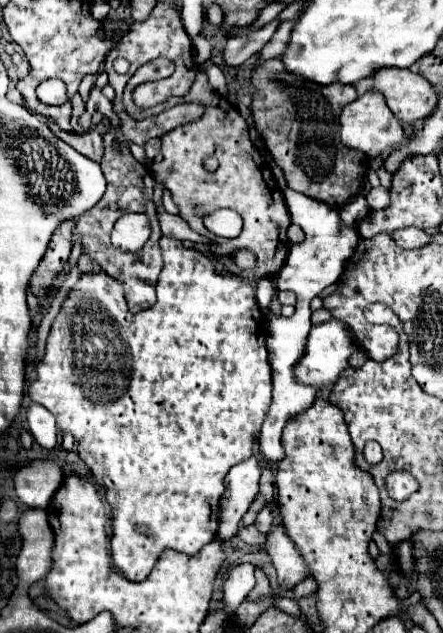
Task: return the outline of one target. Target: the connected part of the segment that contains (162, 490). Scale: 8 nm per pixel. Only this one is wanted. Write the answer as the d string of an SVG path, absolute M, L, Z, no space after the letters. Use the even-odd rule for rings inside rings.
M170 236L160 238L160 248L166 264L158 282L158 302L152 308L142 310L138 314L130 314L124 300L122 286L114 278L106 276L104 270L96 274L82 274L80 282L68 292L58 316L52 322L46 340L46 356L42 362L38 362L38 376L32 382L32 388L28 390L30 400L40 402L44 408L48 408L54 414L56 425L62 432L74 434L78 442L80 458L90 468L94 480L104 484L106 500L112 508L112 538L110 538L112 560L118 572L130 582L142 582L154 568L154 562L158 560L164 548L172 548L184 554L196 554L198 550L202 550L204 544L216 538L218 500L224 494L224 476L234 464L248 460L254 454L256 436L272 400L272 382L270 382L272 370L268 364L262 310L254 298L256 290L248 282L238 282L238 278L234 278L234 306L226 306L226 302L230 302L230 298L226 298L226 294L230 294L230 282L226 282L226 278L216 274L216 268L212 266L208 256L196 252L194 248L186 248L182 240ZM138 524L146 524L150 528L150 536L138 534L136 532Z

